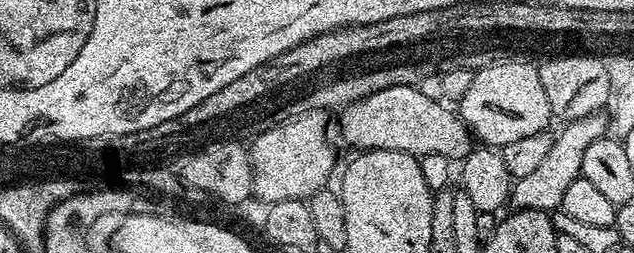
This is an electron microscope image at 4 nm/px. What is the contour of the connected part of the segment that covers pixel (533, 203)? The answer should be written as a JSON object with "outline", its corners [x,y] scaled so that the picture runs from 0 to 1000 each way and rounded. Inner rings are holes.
{"outline":[[[935,451],[888,494],[885,526],[872,553],[863,621],[850,644],[845,676],[817,704],[804,751],[804,814],[811,830],[841,826],[869,842],[880,830],[888,794],[890,759],[901,723],[916,696],[921,601],[938,553],[956,538],[959,474],[953,451]]]}

